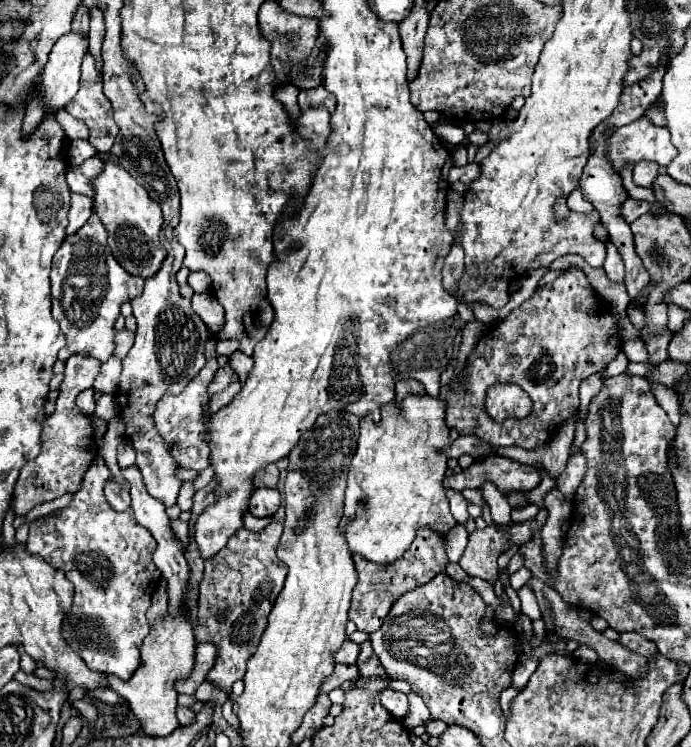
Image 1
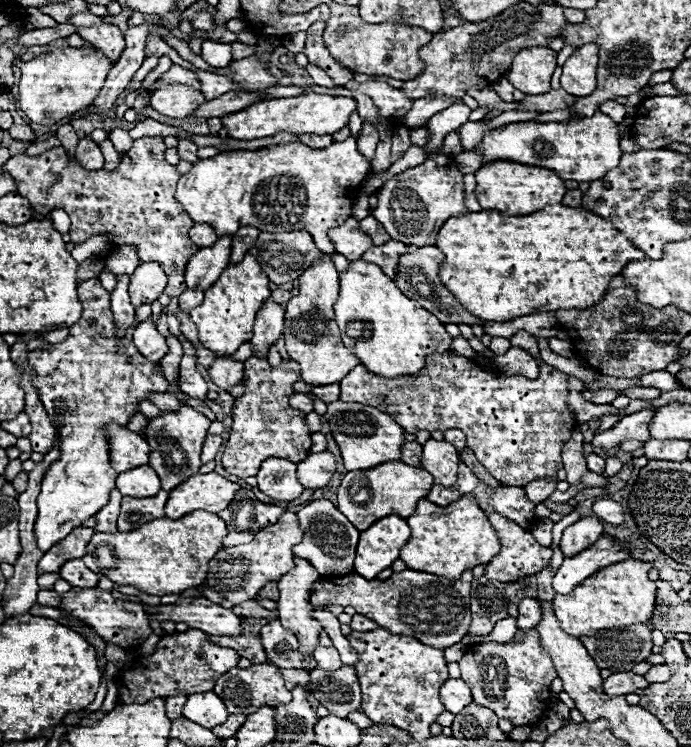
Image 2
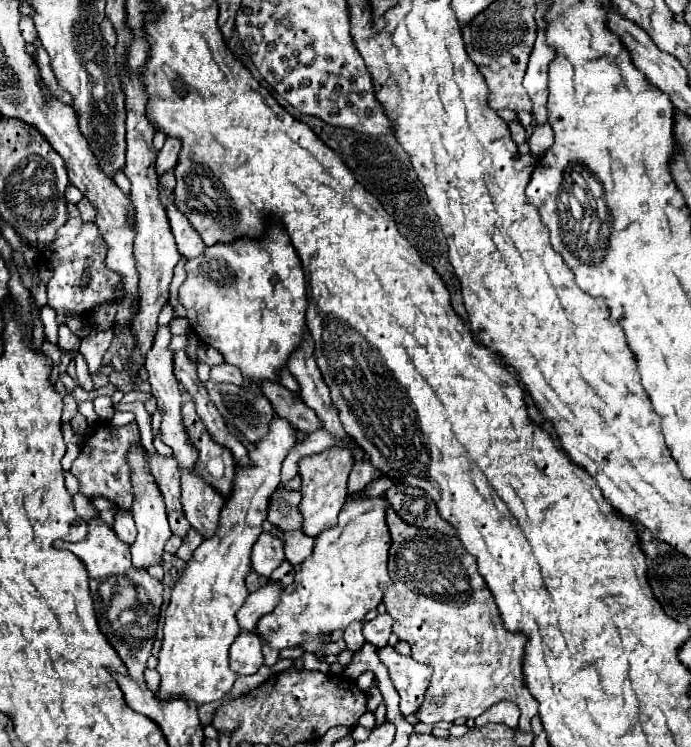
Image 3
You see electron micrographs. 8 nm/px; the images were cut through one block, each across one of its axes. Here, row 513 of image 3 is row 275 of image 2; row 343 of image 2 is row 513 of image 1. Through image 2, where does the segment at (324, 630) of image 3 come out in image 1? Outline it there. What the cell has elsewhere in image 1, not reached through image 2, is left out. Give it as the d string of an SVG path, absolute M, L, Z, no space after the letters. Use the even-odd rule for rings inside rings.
M408 396L400 406L384 406L384 414L378 424L374 424L372 418L360 420L360 438L348 468L344 518L340 522L352 554L360 554L368 562L388 566L404 556L420 528L428 528L440 536L446 536L454 528L456 520L450 514L442 486L448 468L446 456L436 452L436 448L444 448L448 444L450 430L444 424L444 402L432 396Z

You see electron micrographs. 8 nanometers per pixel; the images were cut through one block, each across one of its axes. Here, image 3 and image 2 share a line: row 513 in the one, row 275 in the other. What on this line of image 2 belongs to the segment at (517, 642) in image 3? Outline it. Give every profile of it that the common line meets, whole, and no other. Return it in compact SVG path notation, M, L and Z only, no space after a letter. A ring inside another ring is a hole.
M388 240L388 244L372 246L370 250L366 250L362 254L362 260L372 262L372 264L378 264L384 270L386 276L396 278L396 260L398 260L400 252L404 252L404 248L408 248L408 246L404 246L398 240Z

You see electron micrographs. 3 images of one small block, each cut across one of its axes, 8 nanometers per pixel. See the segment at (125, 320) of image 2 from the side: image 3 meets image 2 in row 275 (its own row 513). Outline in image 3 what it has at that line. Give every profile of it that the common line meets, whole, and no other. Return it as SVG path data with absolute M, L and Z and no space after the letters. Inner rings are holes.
M120 512L116 514L116 522L114 522L114 532L120 540L124 540L126 544L132 544L136 540L136 526L130 518L128 512Z

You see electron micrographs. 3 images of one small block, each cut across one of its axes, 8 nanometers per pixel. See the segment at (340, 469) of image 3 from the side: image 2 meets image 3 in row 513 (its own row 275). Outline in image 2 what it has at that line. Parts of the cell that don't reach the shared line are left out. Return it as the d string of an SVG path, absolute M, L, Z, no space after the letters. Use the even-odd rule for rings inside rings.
M324 254L298 278L298 296L286 302L284 340L288 356L300 364L300 378L310 386L326 386L340 382L360 362L344 348L338 324L334 322L334 304L338 300L340 278L332 256Z

